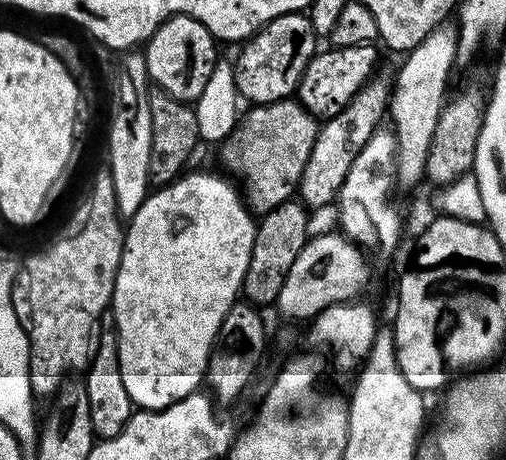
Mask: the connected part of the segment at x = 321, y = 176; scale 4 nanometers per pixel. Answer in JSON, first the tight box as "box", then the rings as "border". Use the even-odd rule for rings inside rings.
{"box":[298,73,393,209],"border":[[[381,73],[373,74],[368,82],[358,89],[358,93],[332,119],[323,120],[322,126],[317,130],[314,149],[310,149],[310,159],[306,161],[306,169],[302,169],[300,186],[298,188],[299,202],[309,209],[324,207],[327,203],[337,202],[342,181],[346,181],[346,173],[350,173],[350,165],[354,163],[354,157],[370,141],[370,137],[385,122],[390,111],[390,96],[393,80]]]}

